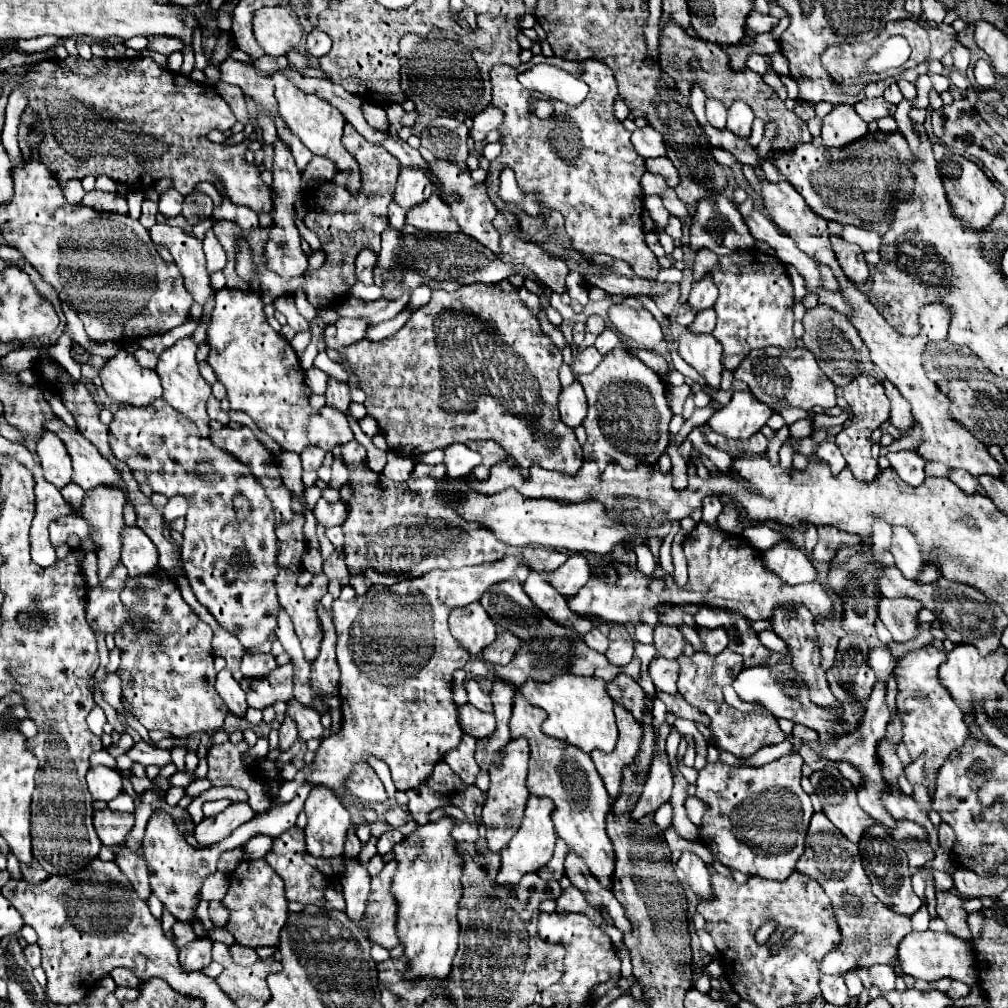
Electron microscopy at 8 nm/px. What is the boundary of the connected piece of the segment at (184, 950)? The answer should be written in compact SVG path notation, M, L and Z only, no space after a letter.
M199 939L191 941L179 949L179 961L185 971L201 971L211 963L211 941Z

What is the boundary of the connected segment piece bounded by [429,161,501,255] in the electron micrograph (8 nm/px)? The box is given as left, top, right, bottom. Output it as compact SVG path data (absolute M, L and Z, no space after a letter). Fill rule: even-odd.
M435 161L435 163L429 163L431 167L431 173L437 177L437 181L443 185L443 193L441 197L447 201L447 205L451 207L451 215L455 217L455 221L461 225L463 233L473 237L477 243L481 243L483 247L491 249L495 255L501 253L501 247L499 247L499 233L497 229L493 227L493 217L497 215L497 207L491 203L489 195L487 195L487 189L483 183L475 183L471 179L469 173L459 173L459 167L451 165L451 161ZM449 193L459 193L461 201L453 201L453 197L449 197Z

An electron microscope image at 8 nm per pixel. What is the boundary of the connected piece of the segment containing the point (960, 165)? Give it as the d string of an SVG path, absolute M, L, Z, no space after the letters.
M935 143L933 153L935 153L937 169L939 169L939 175L941 175L941 181L947 191L947 199L949 199L949 205L951 205L955 217L967 221L969 227L975 231L987 229L987 225L993 221L995 213L1003 211L1003 199L1005 199L1003 193L995 187L995 183L975 163L951 153L945 145Z

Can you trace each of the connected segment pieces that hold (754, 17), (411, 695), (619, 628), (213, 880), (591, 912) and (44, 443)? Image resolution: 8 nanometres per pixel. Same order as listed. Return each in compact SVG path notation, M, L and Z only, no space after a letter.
M753 11L747 19L747 27L757 34L771 31L773 27L777 27L777 23L779 23L777 17L771 17L769 14L762 14L757 11Z
M505 557L495 563L483 563L463 569L433 569L423 577L399 581L389 587L375 585L373 593L367 591L365 595L359 595L351 601L333 601L337 629L337 663L341 669L339 697L343 709L343 727L337 735L321 741L313 765L301 769L293 781L283 783L279 795L271 799L269 807L289 803L295 791L305 781L311 785L325 785L337 795L355 799L349 793L341 793L341 789L351 773L353 763L359 759L367 761L369 755L383 759L389 765L397 791L407 791L425 783L431 777L433 767L445 757L447 751L455 749L461 743L463 735L457 719L457 705L453 701L453 673L465 667L465 663L469 661L469 653L451 635L447 617L451 609L467 607L479 601L487 587L513 577L519 565L525 565L523 557Z
M611 625L609 649L605 657L611 665L617 665L617 667L623 667L633 659L633 637L627 633L625 625Z
M217 871L215 875L211 875L211 877L203 883L203 895L201 895L201 899L205 899L205 901L223 899L225 893L227 893L227 887L229 887L227 877Z
M573 885L567 887L559 899L557 899L557 913L581 913L585 917L589 917L591 921L595 921L595 925L603 923L601 913L595 913L595 909L591 909L587 905L587 901L583 901L583 893L579 893L579 889L575 889Z
M43 433L41 439L37 441L37 455L41 459L43 475L49 483L53 483L57 489L63 489L71 481L71 457L53 433Z

